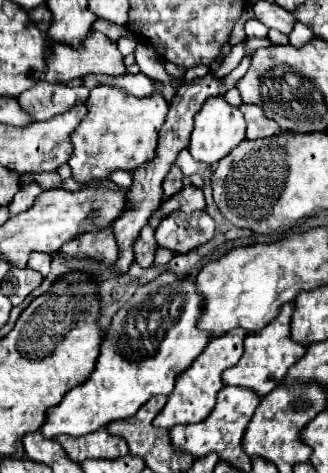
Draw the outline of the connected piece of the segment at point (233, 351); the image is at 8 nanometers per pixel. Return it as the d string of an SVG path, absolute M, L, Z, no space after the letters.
M233 329L227 331L221 337L213 337L211 343L205 347L205 351L193 361L193 365L189 367L189 371L181 373L177 379L177 385L173 389L173 393L169 395L167 405L163 407L163 411L155 417L153 425L161 427L161 429L171 429L175 425L189 425L189 423L199 423L203 421L215 407L215 397L223 387L221 381L221 373L227 367L233 367L241 355L243 355L243 339L245 339L247 331L241 329Z

